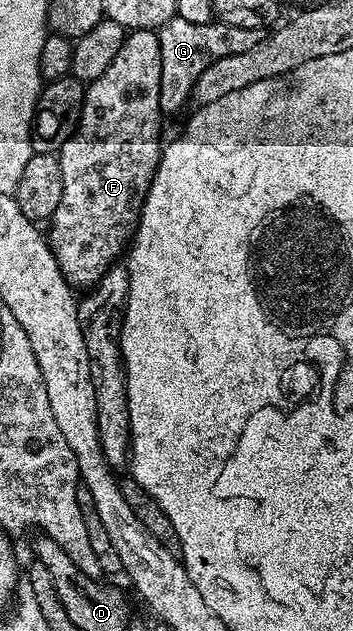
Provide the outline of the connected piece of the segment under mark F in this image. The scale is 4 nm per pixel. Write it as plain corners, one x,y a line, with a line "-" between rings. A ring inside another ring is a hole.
149,28
131,31
124,46
120,46
120,54
112,58
108,70
104,70
100,78
86,84
84,110
80,114
78,129
56,153
60,162
60,174
64,174
64,194
60,197
60,206
56,206
48,221
48,241
63,272
63,278
75,290
93,288
100,282
100,278
104,278
107,270
123,259
138,226
142,202
156,174
158,159
163,150
163,145
158,144
164,119
163,110
158,104
161,73
157,31

